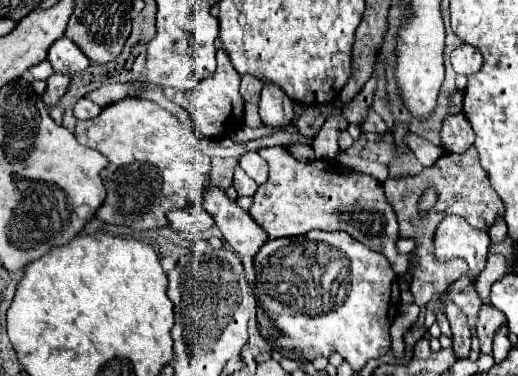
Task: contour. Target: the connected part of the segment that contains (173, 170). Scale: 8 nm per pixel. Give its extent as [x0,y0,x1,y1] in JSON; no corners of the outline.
[75,98,211,230]

